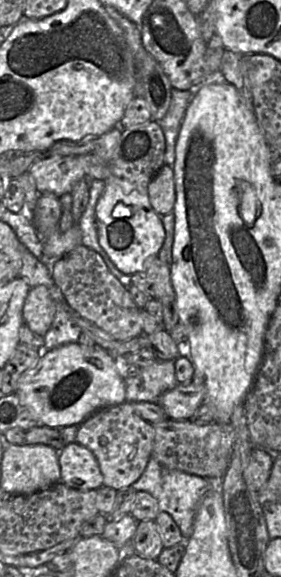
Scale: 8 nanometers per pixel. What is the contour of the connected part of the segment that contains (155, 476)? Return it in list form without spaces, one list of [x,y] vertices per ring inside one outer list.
[[[151,457],[143,474],[130,487],[136,491],[150,493],[158,501],[160,511],[171,515],[186,540],[192,534],[197,512],[204,498],[213,488],[213,482],[180,470],[167,469]]]

